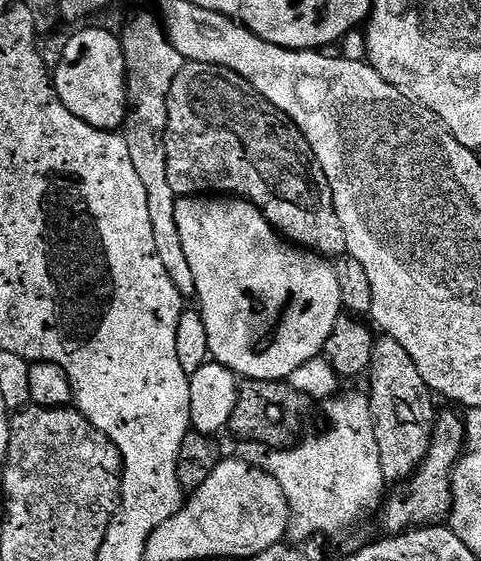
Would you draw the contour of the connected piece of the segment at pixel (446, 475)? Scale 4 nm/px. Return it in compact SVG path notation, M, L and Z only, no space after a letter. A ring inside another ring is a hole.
M445 413L436 418L427 455L402 493L390 492L380 506L381 525L389 535L404 533L410 527L425 527L436 522L440 513L448 514L453 507L453 467L465 448L464 422L460 416Z

